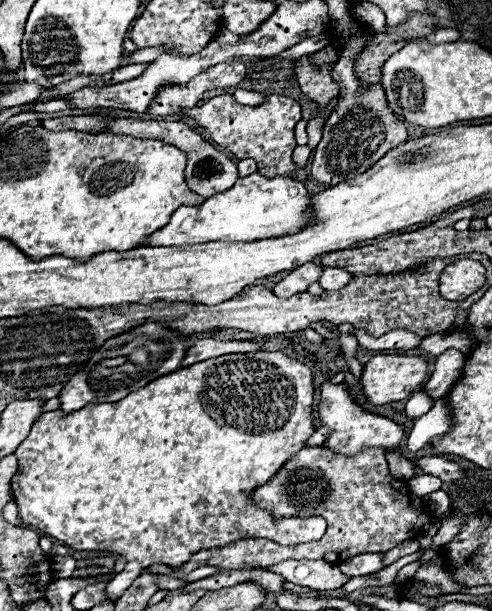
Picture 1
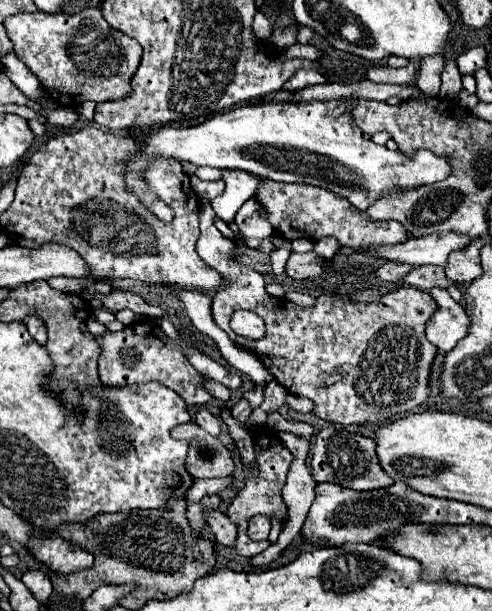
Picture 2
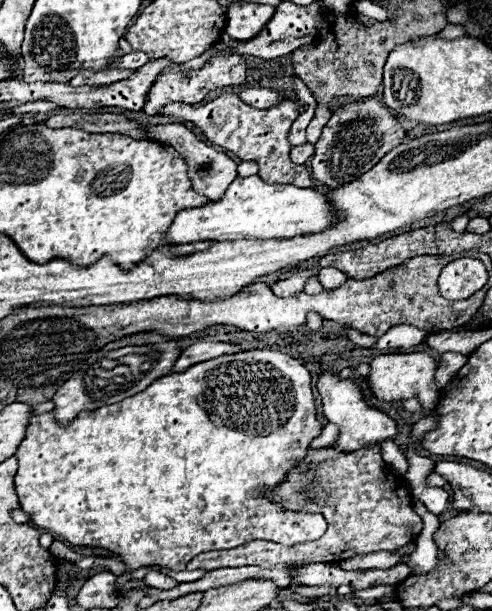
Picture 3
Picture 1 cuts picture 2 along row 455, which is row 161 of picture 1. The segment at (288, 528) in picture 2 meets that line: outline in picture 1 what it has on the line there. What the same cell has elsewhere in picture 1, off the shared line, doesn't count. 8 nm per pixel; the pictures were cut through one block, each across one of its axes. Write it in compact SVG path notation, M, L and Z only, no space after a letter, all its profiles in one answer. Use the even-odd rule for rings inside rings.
M296 146L294 148L294 154L292 154L292 162L298 168L304 168L306 162L308 162L308 156L310 156L310 148L308 146Z

